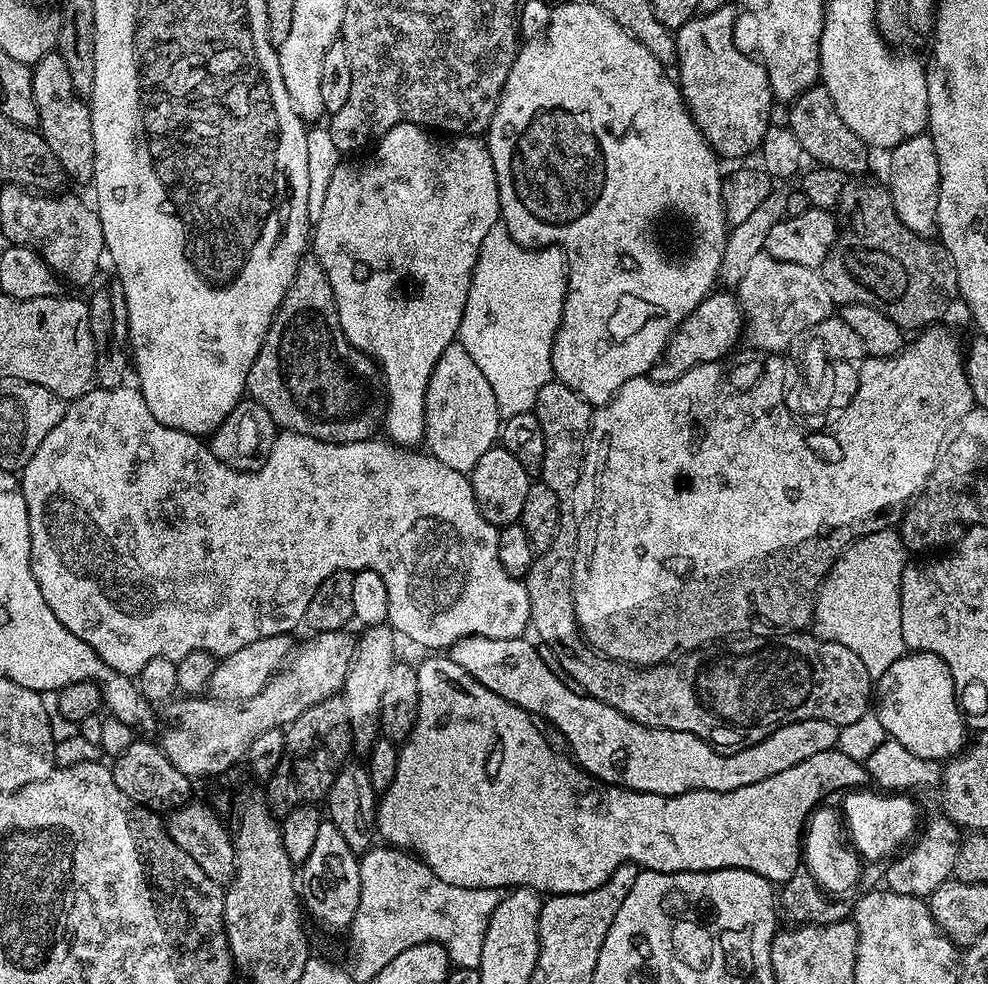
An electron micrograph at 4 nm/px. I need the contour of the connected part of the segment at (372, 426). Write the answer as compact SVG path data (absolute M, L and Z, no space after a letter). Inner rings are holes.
M315 255L301 256L294 282L282 298L254 366L250 366L247 395L261 404L283 431L349 444L378 432L381 409L376 409L371 390L360 381L360 375L371 368L373 361L355 348L342 330L326 270Z

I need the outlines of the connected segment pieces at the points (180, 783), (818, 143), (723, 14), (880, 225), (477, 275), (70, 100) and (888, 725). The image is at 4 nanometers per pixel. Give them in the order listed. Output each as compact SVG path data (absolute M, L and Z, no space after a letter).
M136 738L122 754L111 761L110 767L114 782L118 785L118 790L126 794L135 804L141 808L148 808L157 814L171 814L178 808L183 808L185 804L193 799L192 784L193 781L160 748L159 743L152 744L148 738Z
M817 82L812 87L801 92L795 100L791 101L786 119L786 127L798 138L805 157L809 161L825 168L833 168L845 174L851 172L864 172L868 168L868 155L870 149L863 144L842 122L838 110L834 110L834 98L830 98L830 90L826 90L823 84Z
M732 6L700 12L674 32L680 97L708 145L725 161L753 155L773 119L774 97L766 70L734 42L737 15Z
M845 183L838 208L839 211L848 212L848 225L845 228L843 225L835 246L830 254L826 254L822 265L822 275L833 301L840 306L874 306L874 310L882 310L890 322L905 330L923 330L935 325L939 321L936 319L951 306L952 299L955 301L960 291L954 258L950 258L943 244L927 236L914 234L914 230L906 230L906 226L902 226L898 210L894 210L894 202L883 183Z
M502 222L490 226L478 250L478 262L474 266L470 294L462 314L458 343L466 350L466 354L470 354L470 358L474 358L486 382L490 382L490 390L494 390L494 402L501 417L533 411L538 390L547 380L553 379L552 347L556 341L556 331L560 328L567 293L568 260L562 249L555 246L524 248L514 242Z
M56 50L46 53L32 70L32 101L38 110L38 131L46 140L46 145L54 152L54 157L61 164L64 175L69 181L77 180L87 185L94 174L94 130L92 129L92 109L74 91L70 82L70 69L66 67L59 52Z
M909 651L886 674L878 677L874 688L874 716L882 722L891 739L902 742L918 758L947 762L964 751L966 721L956 703L954 678L942 662L929 652Z

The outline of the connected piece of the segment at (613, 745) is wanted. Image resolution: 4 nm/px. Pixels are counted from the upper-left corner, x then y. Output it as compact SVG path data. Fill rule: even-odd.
M467 636L454 642L446 655L449 660L458 662L466 674L482 682L486 690L494 690L494 694L514 702L530 714L541 712L568 739L567 751L574 757L575 763L601 785L663 796L687 792L729 792L742 786L754 786L754 782L762 782L762 778L782 774L782 770L790 770L790 766L806 762L806 758L814 758L814 754L831 752L836 748L841 725L825 720L787 724L762 738L762 742L735 750L717 750L694 734L643 728L638 722L626 718L626 714L614 710L614 706L606 706L606 702L598 702L593 696L586 696L569 686L555 671L548 672L549 661L542 655L541 649L529 640L524 636Z

